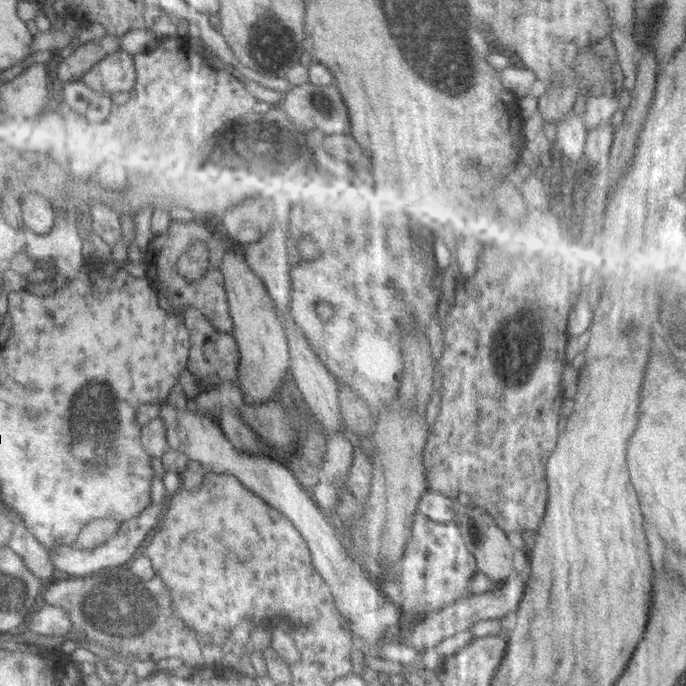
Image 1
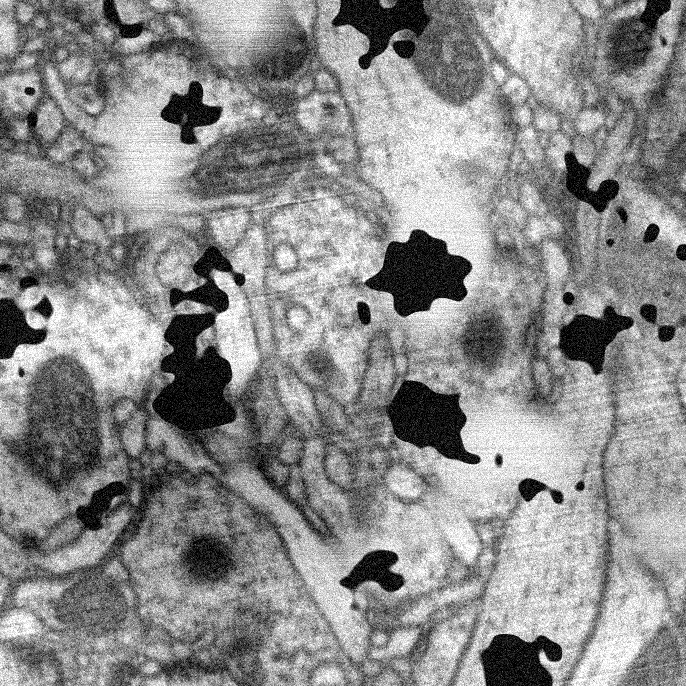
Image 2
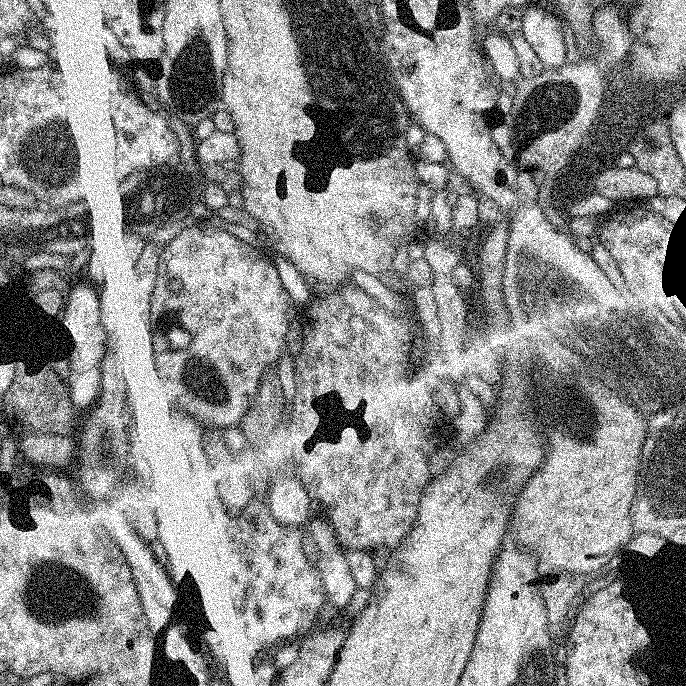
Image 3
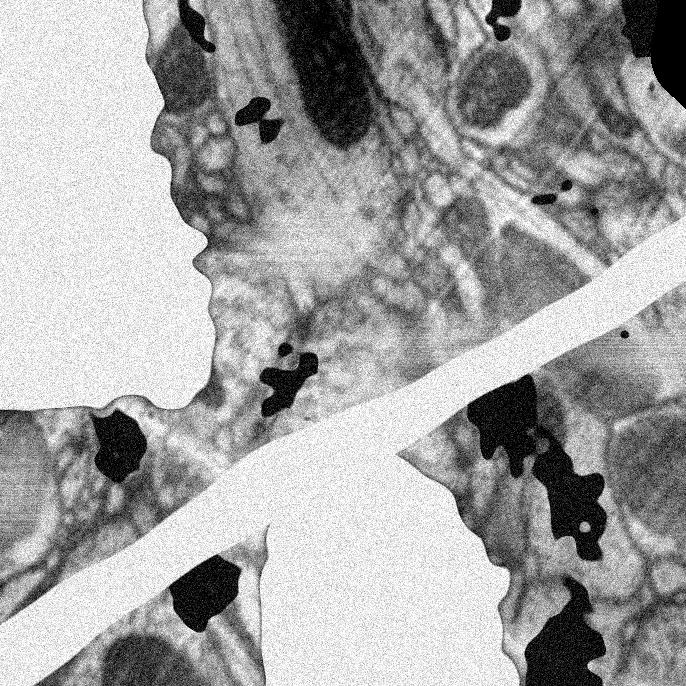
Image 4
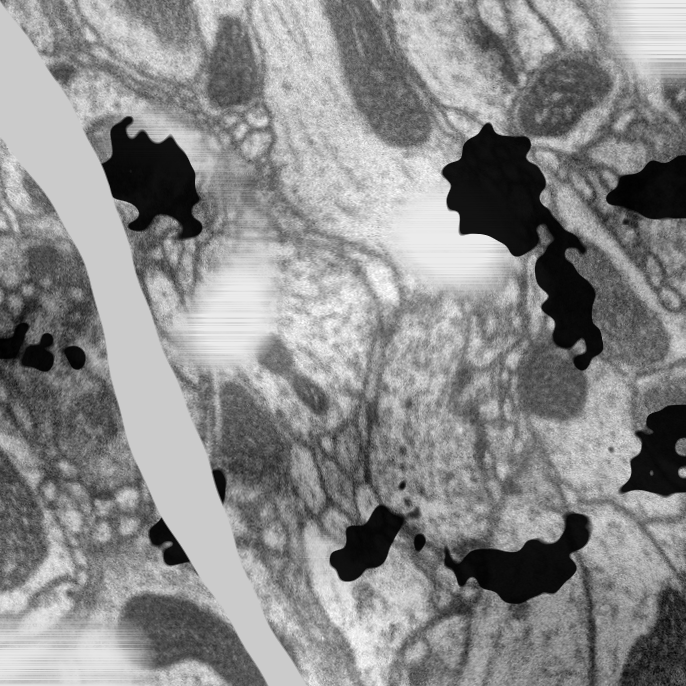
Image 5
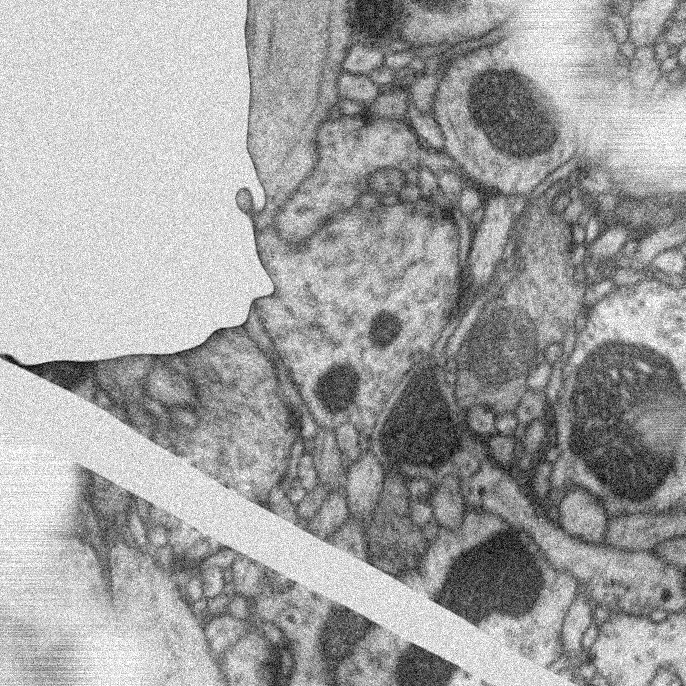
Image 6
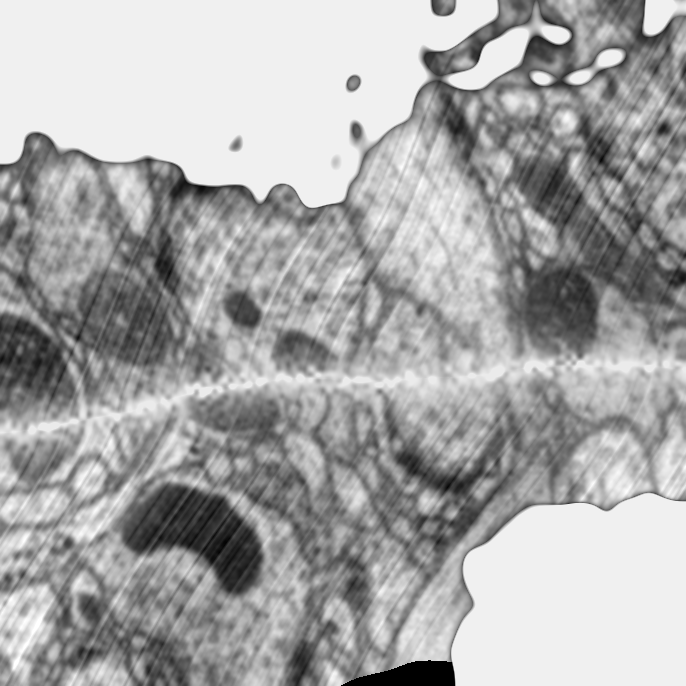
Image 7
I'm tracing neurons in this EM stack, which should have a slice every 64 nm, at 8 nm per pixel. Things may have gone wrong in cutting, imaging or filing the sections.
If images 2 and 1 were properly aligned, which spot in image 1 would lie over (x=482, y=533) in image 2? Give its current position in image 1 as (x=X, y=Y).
(x=513, y=546)

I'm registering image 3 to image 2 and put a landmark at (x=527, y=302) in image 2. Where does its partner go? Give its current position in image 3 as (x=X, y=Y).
(x=417, y=342)

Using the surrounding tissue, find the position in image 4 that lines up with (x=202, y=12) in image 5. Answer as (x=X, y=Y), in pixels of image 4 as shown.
(x=158, y=7)

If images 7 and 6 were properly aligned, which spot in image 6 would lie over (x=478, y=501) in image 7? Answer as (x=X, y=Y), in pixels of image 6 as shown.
(x=168, y=586)

